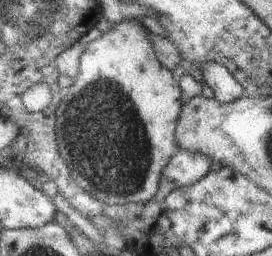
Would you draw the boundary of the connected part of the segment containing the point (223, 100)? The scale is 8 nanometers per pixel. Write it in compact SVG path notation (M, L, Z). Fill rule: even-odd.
M208 61L202 65L203 80L214 91L214 101L221 104L232 103L244 96L243 87L237 79L220 63Z

